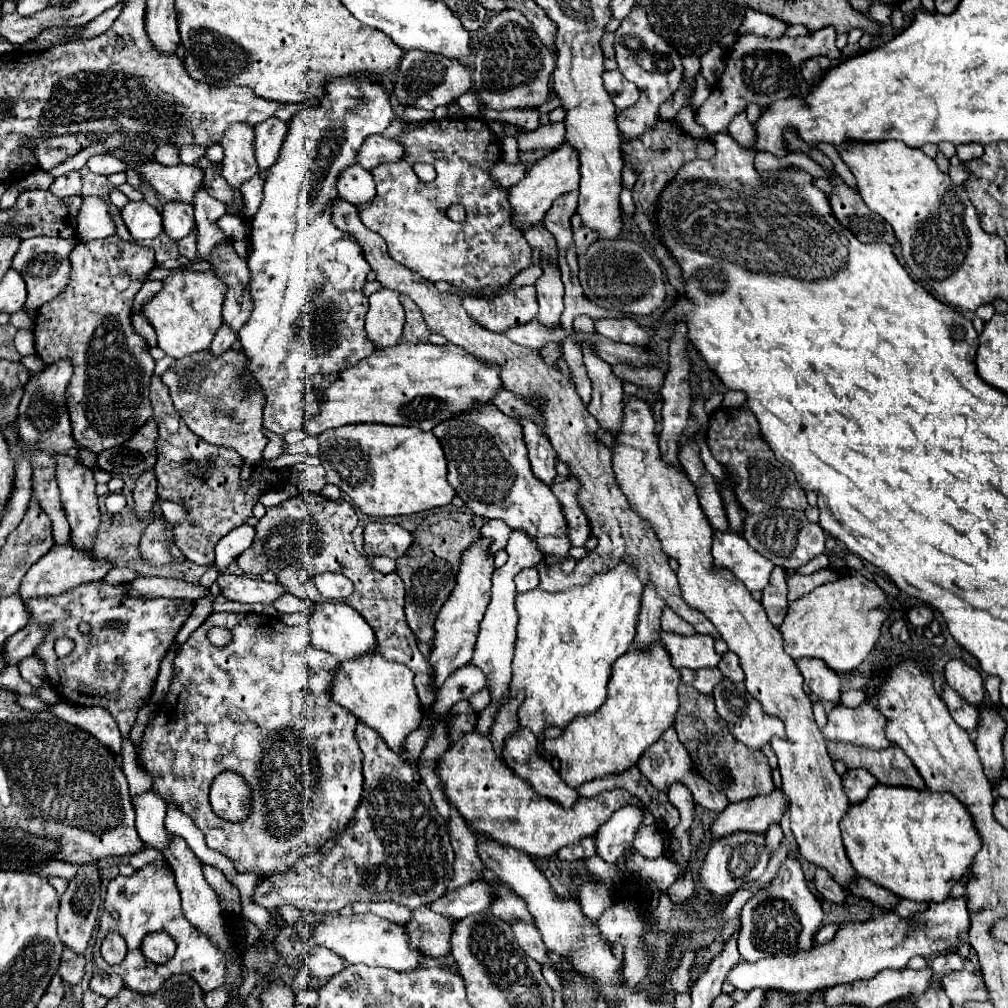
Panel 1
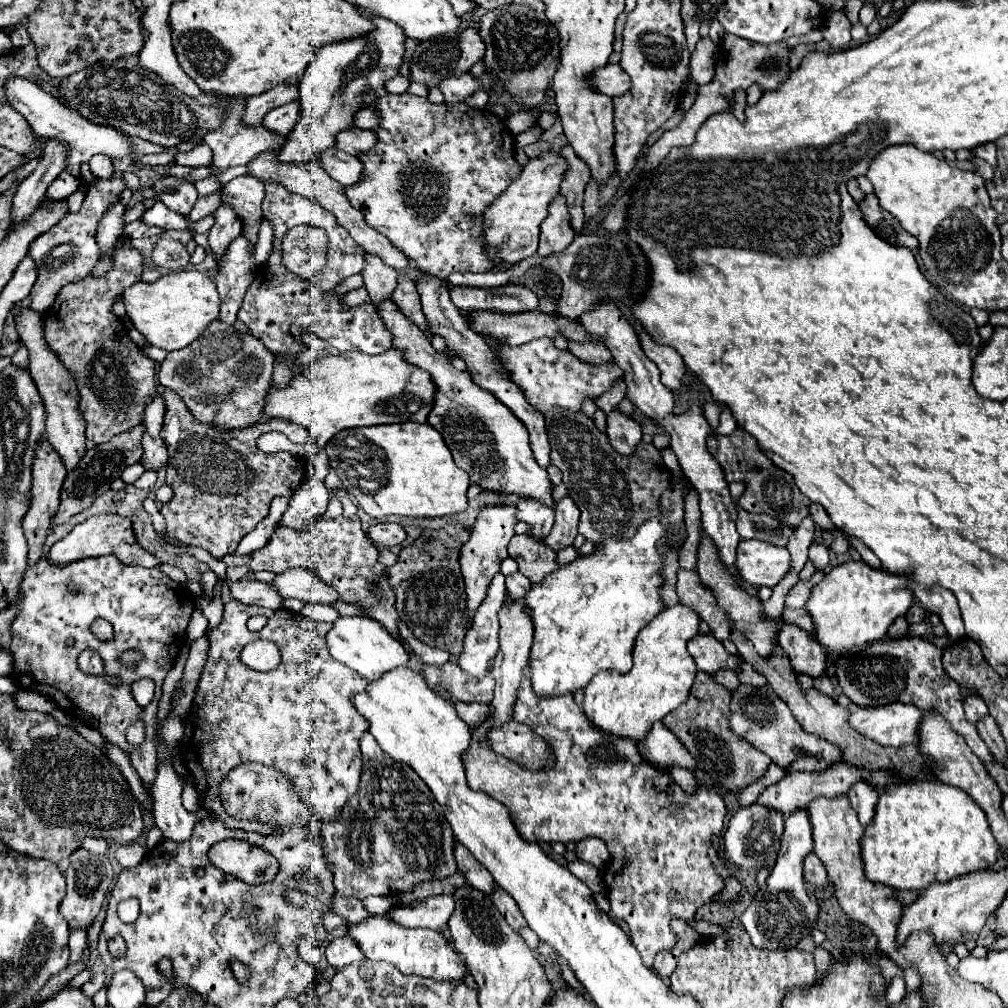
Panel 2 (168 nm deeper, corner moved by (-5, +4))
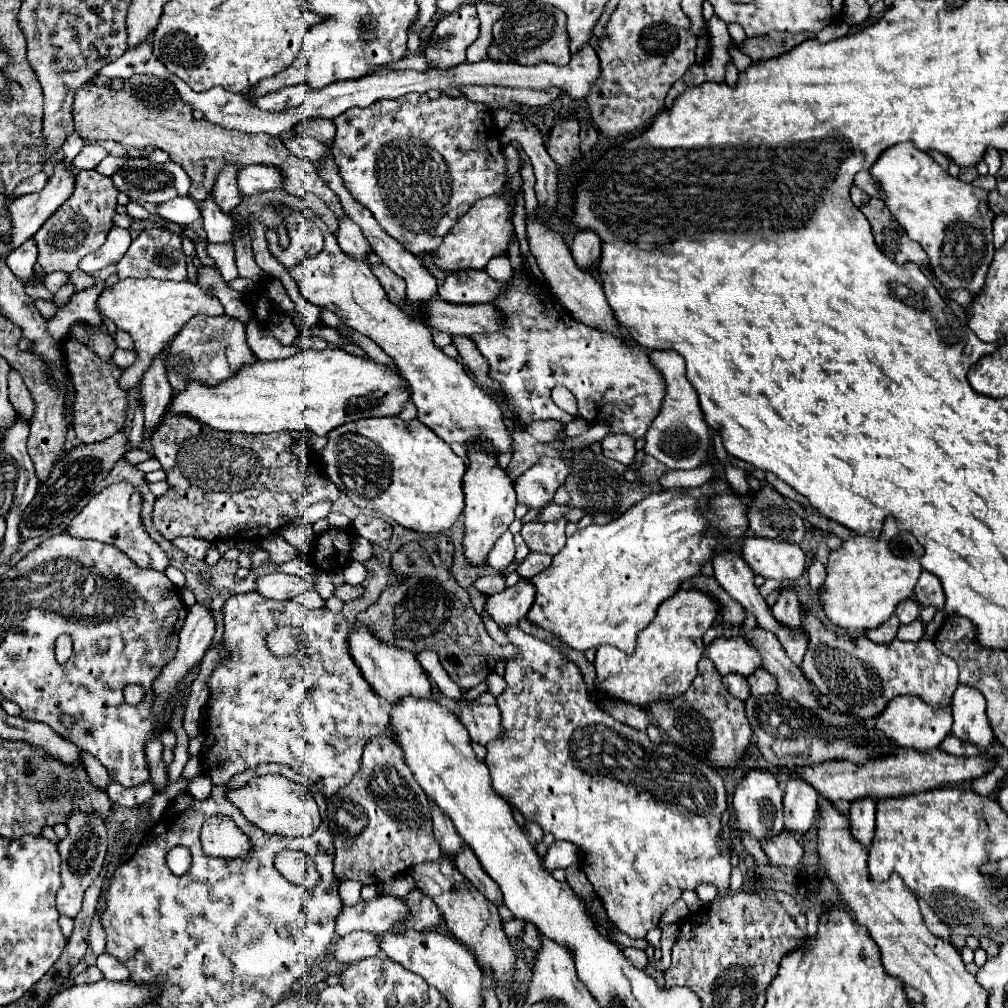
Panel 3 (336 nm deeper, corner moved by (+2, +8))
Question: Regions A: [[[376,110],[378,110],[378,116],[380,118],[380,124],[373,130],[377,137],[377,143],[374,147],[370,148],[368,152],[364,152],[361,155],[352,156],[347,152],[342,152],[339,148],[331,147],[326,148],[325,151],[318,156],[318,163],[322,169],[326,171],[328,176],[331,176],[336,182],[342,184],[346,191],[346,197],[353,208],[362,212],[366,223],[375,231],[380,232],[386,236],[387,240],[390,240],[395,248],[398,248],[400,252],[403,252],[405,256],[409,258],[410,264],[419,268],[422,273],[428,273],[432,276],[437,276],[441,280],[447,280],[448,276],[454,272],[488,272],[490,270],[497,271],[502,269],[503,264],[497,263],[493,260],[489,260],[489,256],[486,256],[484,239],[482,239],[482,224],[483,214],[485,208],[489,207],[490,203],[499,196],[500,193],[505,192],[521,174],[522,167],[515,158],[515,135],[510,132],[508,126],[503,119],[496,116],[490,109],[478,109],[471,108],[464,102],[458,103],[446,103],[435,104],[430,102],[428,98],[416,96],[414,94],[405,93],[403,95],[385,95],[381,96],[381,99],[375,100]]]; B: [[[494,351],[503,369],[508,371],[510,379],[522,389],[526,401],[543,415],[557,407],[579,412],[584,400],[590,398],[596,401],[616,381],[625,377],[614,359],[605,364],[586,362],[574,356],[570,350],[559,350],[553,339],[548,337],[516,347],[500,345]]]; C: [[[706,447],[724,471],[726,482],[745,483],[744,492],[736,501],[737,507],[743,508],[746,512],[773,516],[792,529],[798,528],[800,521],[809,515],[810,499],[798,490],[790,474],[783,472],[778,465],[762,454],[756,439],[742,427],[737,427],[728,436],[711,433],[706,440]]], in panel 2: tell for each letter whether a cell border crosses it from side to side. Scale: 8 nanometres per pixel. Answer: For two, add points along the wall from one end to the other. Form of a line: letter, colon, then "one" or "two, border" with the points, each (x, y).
A: two, border (358, 157), (357, 159), (362, 167), (360, 178), (355, 183), (344, 188)
B: one
C: one

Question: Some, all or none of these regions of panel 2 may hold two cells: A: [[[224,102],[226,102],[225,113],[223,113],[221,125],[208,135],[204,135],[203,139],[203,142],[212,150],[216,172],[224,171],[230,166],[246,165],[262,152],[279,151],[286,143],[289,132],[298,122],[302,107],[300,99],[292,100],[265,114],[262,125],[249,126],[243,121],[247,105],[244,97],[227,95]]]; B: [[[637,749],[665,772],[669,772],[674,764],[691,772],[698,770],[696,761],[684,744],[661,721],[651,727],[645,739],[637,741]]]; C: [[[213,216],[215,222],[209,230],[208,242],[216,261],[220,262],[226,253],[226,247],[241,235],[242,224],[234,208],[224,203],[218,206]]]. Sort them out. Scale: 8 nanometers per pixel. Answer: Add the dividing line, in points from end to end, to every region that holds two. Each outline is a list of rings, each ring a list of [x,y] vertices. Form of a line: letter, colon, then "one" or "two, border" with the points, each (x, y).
A: two, border (262, 125), (276, 134), (286, 137)
B: one
C: one

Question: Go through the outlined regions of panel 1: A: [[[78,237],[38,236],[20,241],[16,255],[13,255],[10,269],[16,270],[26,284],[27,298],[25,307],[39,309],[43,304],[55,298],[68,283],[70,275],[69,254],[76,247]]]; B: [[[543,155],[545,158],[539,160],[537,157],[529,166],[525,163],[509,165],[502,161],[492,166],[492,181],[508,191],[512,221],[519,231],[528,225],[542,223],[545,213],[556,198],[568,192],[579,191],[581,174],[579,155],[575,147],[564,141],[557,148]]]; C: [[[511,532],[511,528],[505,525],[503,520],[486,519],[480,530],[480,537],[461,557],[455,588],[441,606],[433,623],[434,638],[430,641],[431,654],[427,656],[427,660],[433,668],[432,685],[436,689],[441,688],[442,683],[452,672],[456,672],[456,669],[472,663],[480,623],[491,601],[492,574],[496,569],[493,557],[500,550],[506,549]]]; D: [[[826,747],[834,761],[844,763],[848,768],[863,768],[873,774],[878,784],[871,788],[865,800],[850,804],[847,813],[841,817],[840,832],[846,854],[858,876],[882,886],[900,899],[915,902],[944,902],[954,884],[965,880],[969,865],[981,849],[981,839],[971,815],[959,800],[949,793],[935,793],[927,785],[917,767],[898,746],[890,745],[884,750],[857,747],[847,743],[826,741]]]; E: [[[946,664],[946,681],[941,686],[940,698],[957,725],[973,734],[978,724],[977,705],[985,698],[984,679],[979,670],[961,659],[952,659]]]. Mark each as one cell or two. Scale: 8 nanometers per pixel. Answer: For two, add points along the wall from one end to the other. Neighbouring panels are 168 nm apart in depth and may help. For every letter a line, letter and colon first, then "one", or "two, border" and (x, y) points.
A: one
B: two, border (528, 166), (525, 175), (507, 190)
C: two, border (480, 537), (483, 536), (489, 542), (485, 550), (492, 557)
D: two, border (878, 783), (881, 782), (889, 786), (912, 787), (919, 790), (926, 789)
E: two, border (946, 681), (968, 703), (976, 705)

